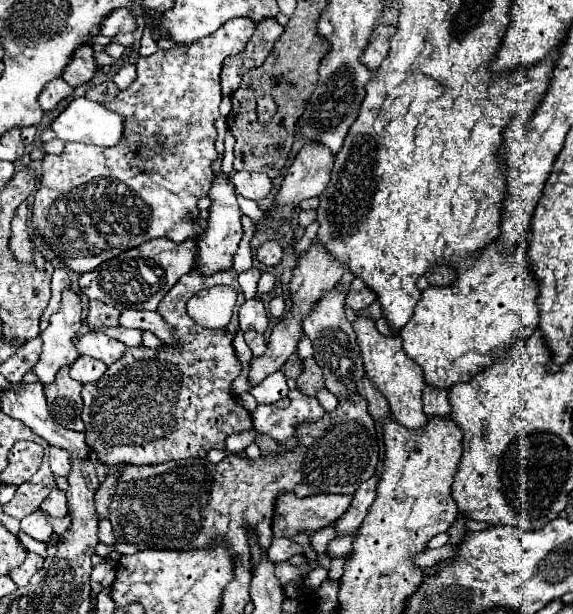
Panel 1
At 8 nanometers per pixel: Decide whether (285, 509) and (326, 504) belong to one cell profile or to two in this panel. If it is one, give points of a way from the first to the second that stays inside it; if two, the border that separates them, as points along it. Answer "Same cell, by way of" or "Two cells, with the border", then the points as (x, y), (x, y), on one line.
Same cell, by way of (305, 504)

